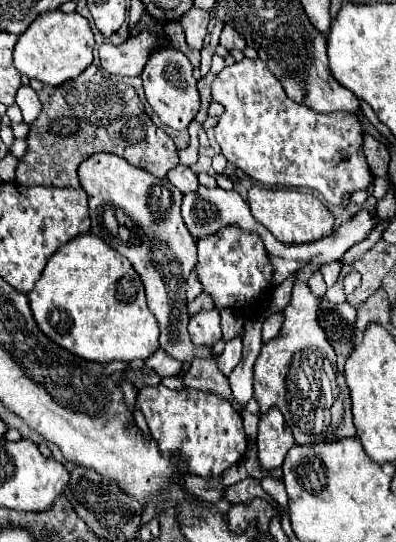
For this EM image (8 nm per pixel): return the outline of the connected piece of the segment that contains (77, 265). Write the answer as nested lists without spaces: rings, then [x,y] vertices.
[[[84,233],[72,239],[70,243],[62,245],[46,263],[42,277],[38,279],[36,287],[28,293],[30,309],[34,321],[38,323],[40,331],[64,347],[66,351],[84,357],[86,361],[96,363],[110,363],[110,361],[134,361],[134,359],[148,359],[154,351],[158,351],[158,337],[160,327],[154,315],[150,313],[144,297],[144,287],[126,257],[118,251],[108,247],[100,237]]]

